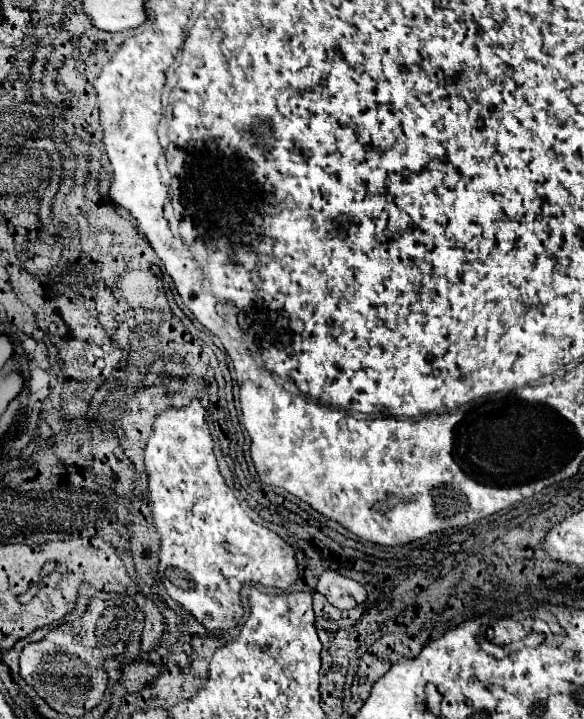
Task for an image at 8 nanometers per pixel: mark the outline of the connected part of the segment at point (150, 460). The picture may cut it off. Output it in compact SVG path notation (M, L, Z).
M198 398L188 406L168 406L154 418L152 434L144 448L144 466L148 472L148 500L154 506L152 522L160 534L158 578L184 610L188 610L208 630L228 630L242 618L240 588L244 582L276 586L286 590L298 578L294 550L272 530L256 524L240 506L234 492L226 486L212 454L212 436L204 420L204 408Z

